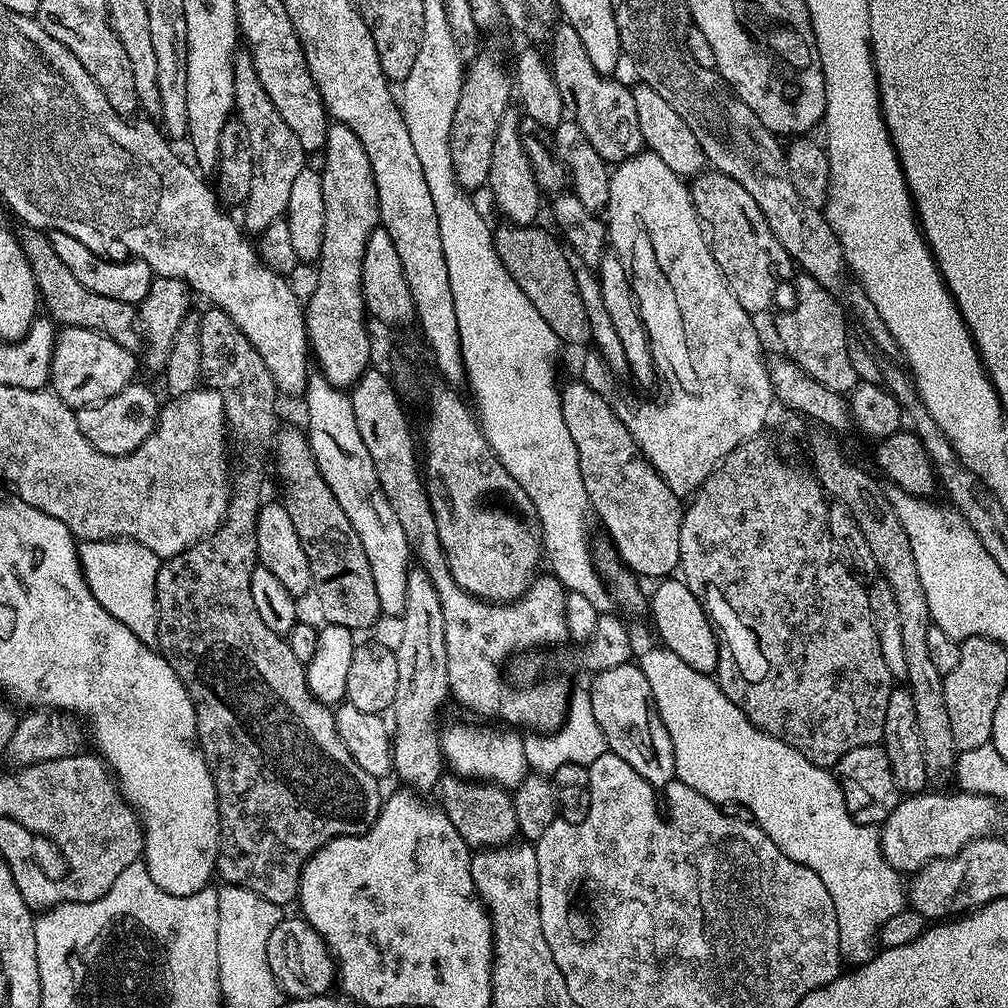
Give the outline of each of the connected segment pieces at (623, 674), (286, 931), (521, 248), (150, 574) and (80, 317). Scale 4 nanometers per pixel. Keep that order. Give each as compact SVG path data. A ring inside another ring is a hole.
M629 662L622 666L612 667L610 670L597 673L590 684L592 710L598 726L600 726L606 740L607 749L622 758L624 762L635 768L635 772L646 778L651 785L663 788L669 784L676 775L674 766L673 742L670 740L666 728L657 712L653 702L653 694L646 676L642 674L639 665Z
M296 914L280 920L270 934L268 966L281 993L288 998L325 995L338 976L335 959L328 951L328 943L308 925L307 920Z
M507 222L501 225L501 228L497 227L494 232L498 258L506 266L508 273L518 282L522 294L530 298L534 310L538 310L538 314L546 318L546 326L550 326L550 330L554 330L556 337L565 345L584 344L587 340L591 341L593 335L590 330L590 322L586 319L585 308L582 307L582 294L578 294L578 282L574 282L574 270L570 270L565 245L555 236L556 241L546 229L540 228L541 226L525 226Z
M86 540L79 545L80 569L94 598L110 615L118 618L142 643L156 644L156 575L161 557L133 540Z
M21 227L18 239L22 254L26 254L26 262L30 262L30 270L34 274L39 303L57 325L94 330L98 334L106 334L106 338L114 338L118 346L126 346L126 350L133 354L141 351L142 333L138 327L137 305L118 302L118 298L106 298L106 294L94 294L94 290L86 290L86 286L82 286L82 282L70 274L62 258L54 254L51 239L41 229Z

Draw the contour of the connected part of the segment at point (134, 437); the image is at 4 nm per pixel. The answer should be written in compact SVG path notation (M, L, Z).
M141 382L127 384L118 394L97 404L75 409L78 430L86 437L86 442L107 456L129 456L156 429L156 418L161 405L156 404L156 396Z

